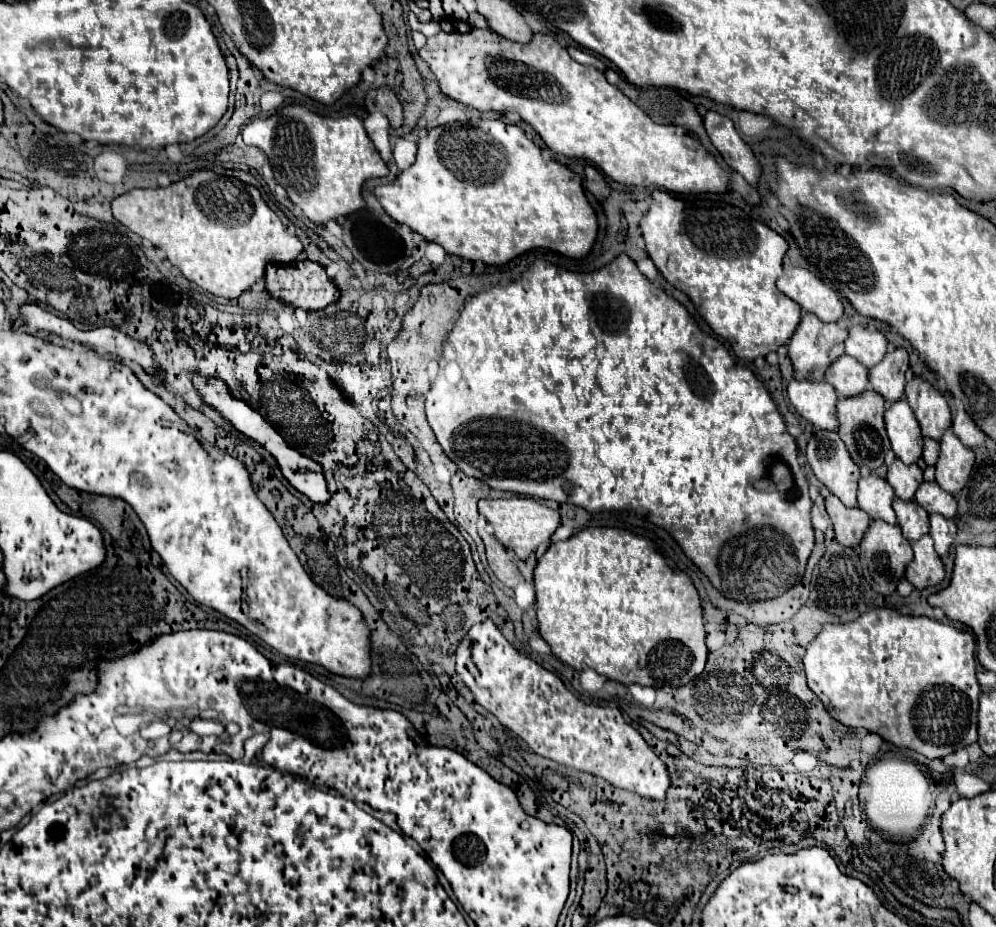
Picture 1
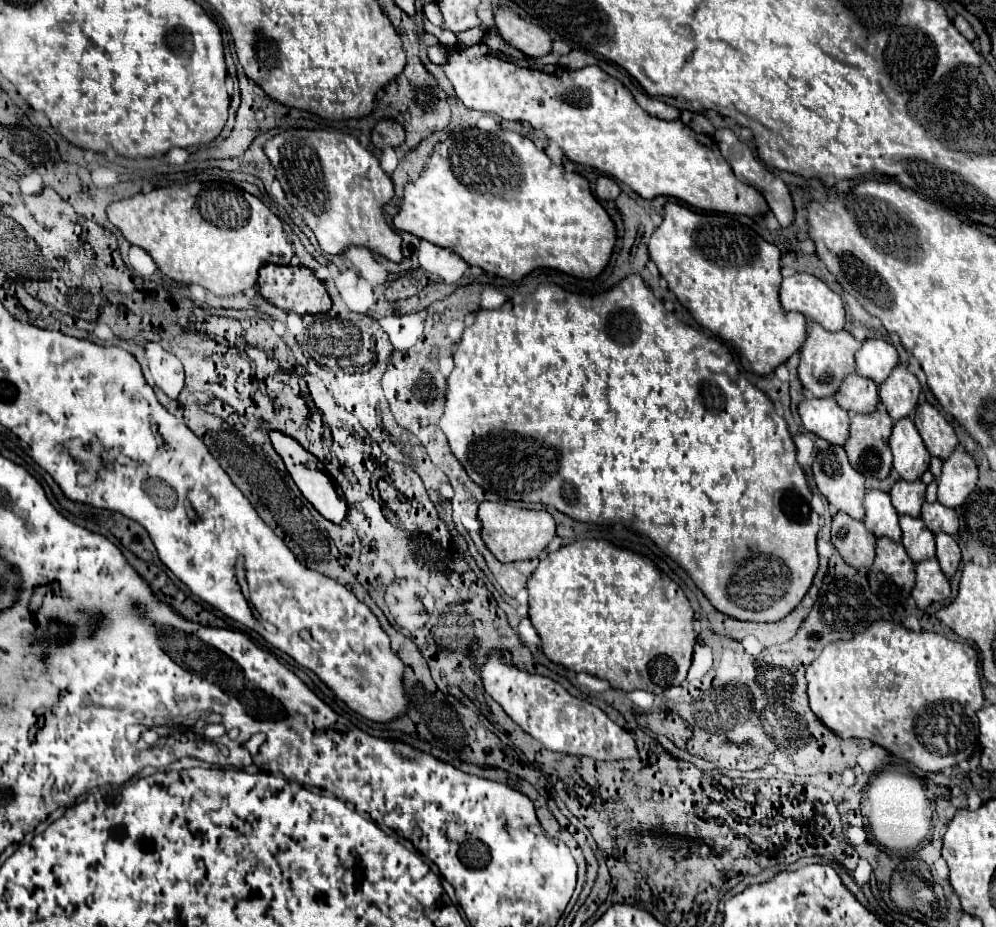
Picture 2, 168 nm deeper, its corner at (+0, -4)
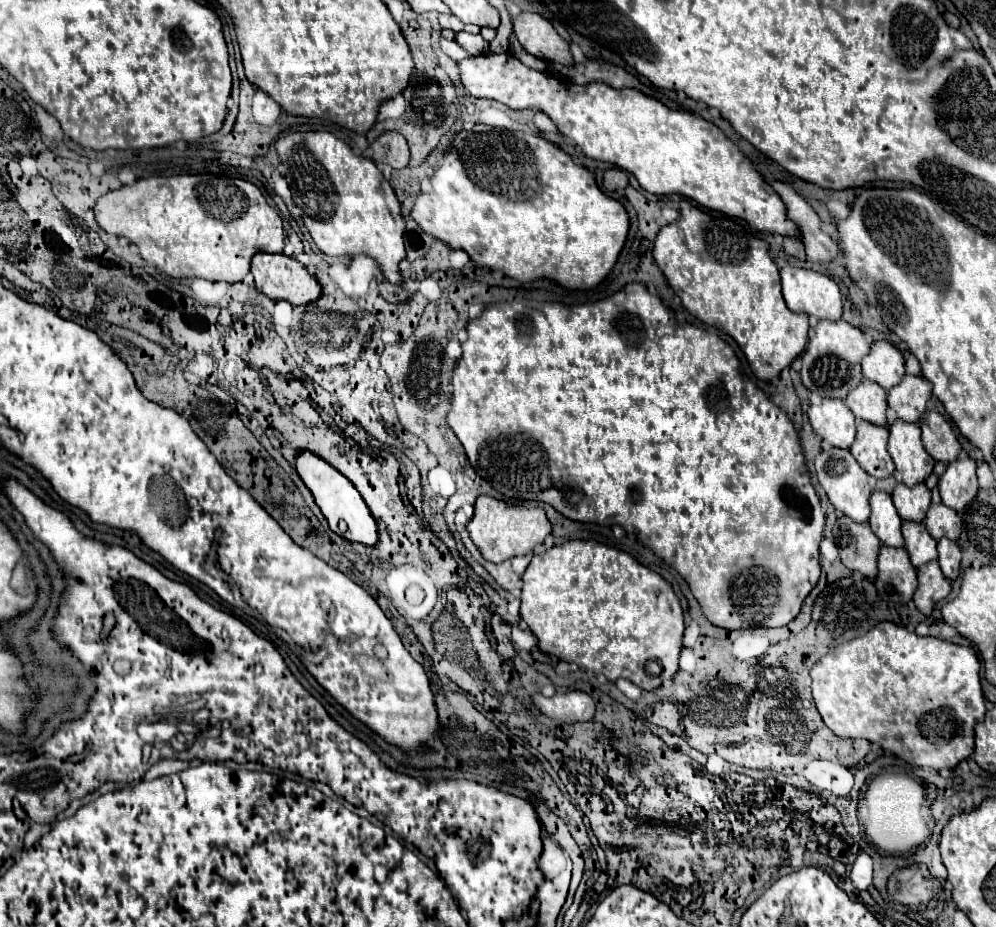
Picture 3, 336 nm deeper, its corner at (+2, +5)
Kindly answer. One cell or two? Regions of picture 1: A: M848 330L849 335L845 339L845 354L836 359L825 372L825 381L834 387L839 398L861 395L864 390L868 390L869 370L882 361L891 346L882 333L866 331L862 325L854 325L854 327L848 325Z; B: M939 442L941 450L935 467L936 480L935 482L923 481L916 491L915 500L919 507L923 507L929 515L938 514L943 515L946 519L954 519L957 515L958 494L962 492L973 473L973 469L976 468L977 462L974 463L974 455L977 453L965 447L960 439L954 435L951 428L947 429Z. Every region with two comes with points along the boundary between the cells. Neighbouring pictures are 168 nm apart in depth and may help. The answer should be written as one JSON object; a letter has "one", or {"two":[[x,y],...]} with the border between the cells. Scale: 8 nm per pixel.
{"A":{"two":[[845,354],[853,356],[869,369]]},"B":{"two":[[934,482],[945,490],[956,497]]}}

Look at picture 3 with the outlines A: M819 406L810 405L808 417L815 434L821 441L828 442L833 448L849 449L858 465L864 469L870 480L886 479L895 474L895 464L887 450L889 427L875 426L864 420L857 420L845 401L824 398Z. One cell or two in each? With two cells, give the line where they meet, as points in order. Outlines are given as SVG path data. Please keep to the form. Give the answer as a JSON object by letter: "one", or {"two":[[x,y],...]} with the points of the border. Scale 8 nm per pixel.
{"A":{"two":[[857,420],[855,439],[849,448]]}}

